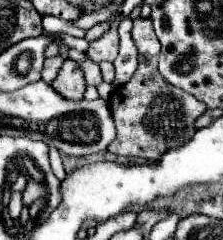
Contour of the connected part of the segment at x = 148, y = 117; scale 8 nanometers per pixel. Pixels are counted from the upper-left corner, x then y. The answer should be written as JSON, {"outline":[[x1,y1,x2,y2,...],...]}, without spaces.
{"outline":[[136,19,132,37,138,47,138,69,124,87,114,91,118,99,110,99,110,111,116,125,116,139,108,145,108,151,126,157,140,157,146,161,160,161,168,149,180,147,194,137,194,121,206,111,206,105,190,93,172,87,160,77,160,41,152,33,150,19]]}

